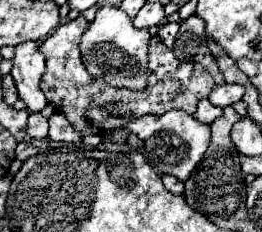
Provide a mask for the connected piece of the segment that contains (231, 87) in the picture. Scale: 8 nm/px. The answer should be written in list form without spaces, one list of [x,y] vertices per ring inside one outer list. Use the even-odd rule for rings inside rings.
[[[218,84],[208,98],[212,100],[214,106],[226,108],[226,106],[232,106],[232,104],[240,102],[242,96],[244,96],[244,86],[238,86],[238,84]]]

